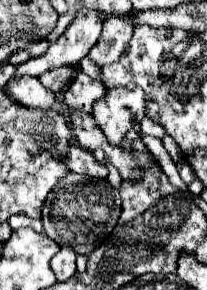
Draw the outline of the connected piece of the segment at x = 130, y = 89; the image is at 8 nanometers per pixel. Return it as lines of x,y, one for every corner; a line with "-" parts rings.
135,84
111,88
93,104
91,116
97,120
97,126
107,136
109,144
119,146
133,124
141,122
145,116
143,90

